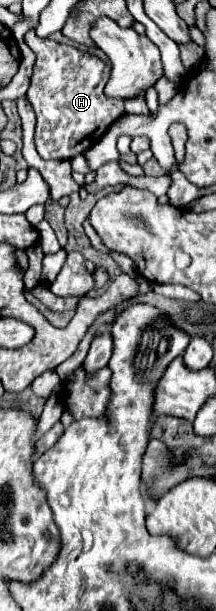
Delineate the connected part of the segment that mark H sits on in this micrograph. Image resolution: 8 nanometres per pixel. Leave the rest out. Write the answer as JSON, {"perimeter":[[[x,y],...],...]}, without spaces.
{"perimeter":[[[33,33],[27,35],[27,45],[37,55],[27,99],[37,115],[35,145],[43,159],[73,159],[89,151],[123,113],[149,115],[145,93],[139,93],[135,99],[113,99],[105,95],[103,89],[109,81],[109,67],[99,57],[71,45],[41,39]]]}

